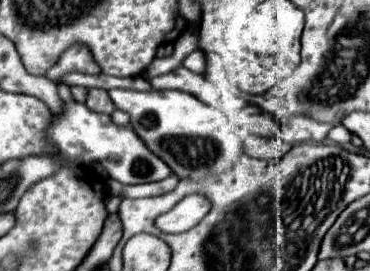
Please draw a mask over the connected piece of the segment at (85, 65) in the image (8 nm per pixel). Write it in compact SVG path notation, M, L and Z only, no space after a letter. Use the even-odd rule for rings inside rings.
M75 44L63 52L63 56L57 60L57 64L47 72L47 78L59 84L59 78L67 72L87 72L87 74L99 74L99 66L95 66L95 60L91 56L91 50L83 44Z

